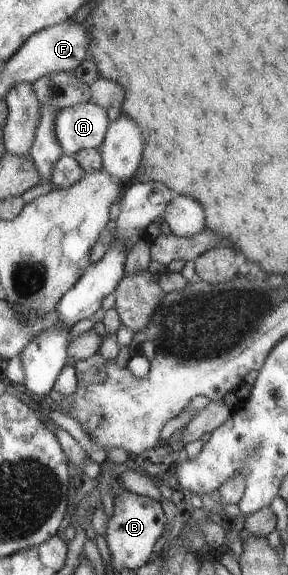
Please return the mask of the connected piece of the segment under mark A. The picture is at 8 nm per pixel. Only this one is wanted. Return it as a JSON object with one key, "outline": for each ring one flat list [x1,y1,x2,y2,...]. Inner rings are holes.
{"outline":[[88,101,57,111,53,119,53,135,62,154,71,156,81,149,101,145,108,125,106,110]]}

